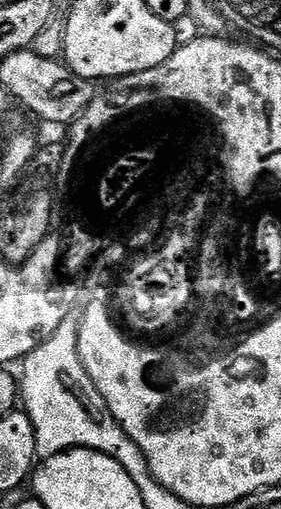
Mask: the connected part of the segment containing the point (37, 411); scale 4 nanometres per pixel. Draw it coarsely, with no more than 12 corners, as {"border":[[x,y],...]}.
{"border":[[77,319],[22,359],[37,455],[93,450],[145,475],[78,356]]}

